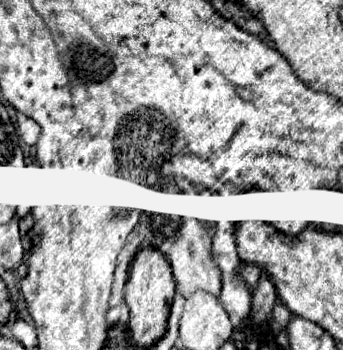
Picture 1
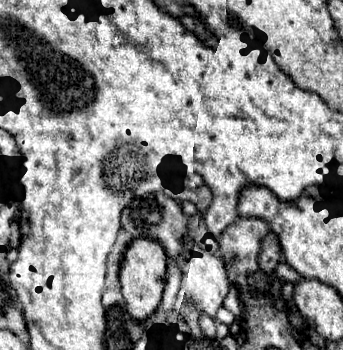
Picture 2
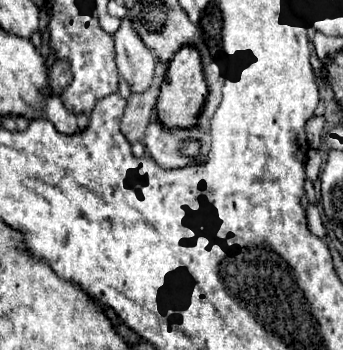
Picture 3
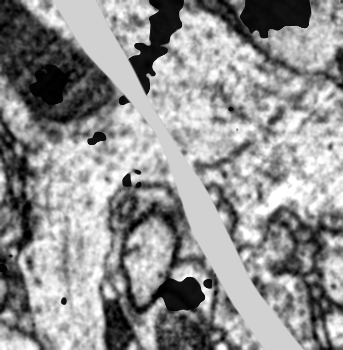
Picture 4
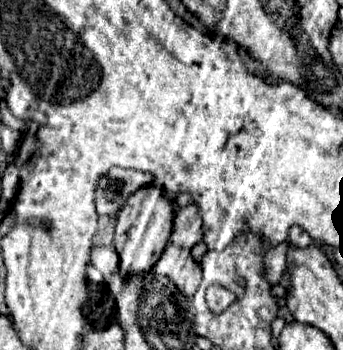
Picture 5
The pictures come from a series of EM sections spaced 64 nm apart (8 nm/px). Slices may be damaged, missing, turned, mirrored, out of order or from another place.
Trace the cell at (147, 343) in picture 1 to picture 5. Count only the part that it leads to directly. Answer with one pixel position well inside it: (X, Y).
(145, 225)

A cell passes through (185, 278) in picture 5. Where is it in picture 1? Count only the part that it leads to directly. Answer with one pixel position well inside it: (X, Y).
(205, 327)

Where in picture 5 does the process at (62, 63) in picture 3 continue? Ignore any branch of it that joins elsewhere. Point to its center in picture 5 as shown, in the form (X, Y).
(275, 261)

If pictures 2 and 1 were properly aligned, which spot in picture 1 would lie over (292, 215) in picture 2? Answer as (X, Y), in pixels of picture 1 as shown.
(297, 255)

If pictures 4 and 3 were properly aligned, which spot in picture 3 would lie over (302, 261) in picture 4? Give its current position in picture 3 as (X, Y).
(51, 79)

